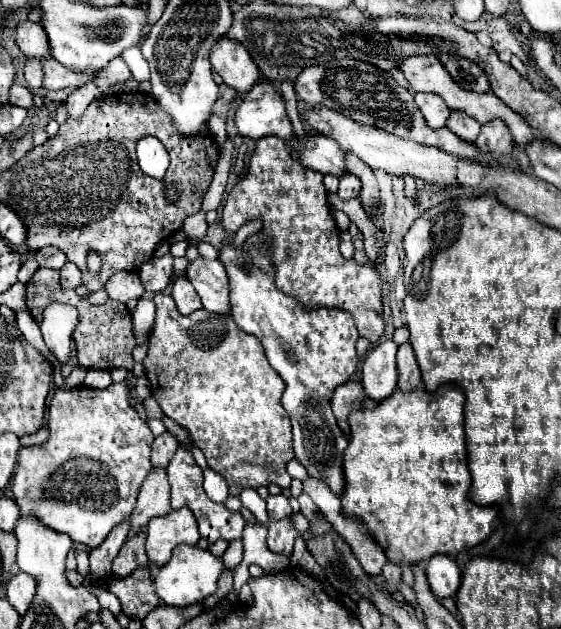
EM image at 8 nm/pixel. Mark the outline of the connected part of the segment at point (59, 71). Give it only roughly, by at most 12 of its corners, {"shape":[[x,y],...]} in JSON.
{"shape":[[46,59],[44,87],[78,89],[100,71],[76,71]]}

